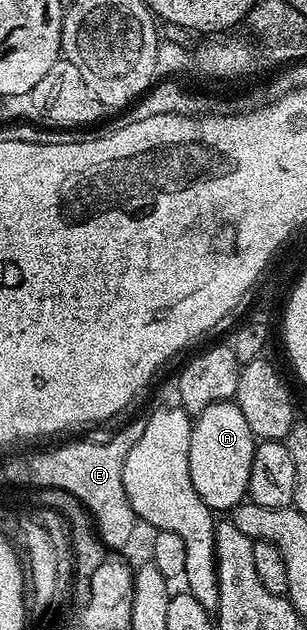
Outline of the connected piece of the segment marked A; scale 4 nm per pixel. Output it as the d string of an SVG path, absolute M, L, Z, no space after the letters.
M232 400L206 406L192 421L190 434L190 482L198 490L198 498L206 502L213 513L227 513L248 496L250 466L258 441L242 410Z

